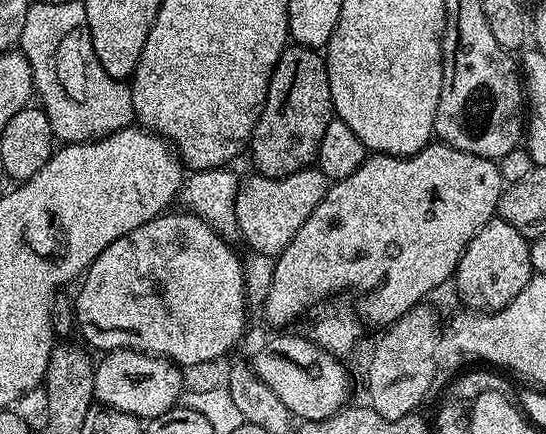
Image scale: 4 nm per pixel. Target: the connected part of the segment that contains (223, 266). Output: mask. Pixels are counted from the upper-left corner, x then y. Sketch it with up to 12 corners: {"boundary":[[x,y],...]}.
{"boundary":[[202,218],[115,240],[75,294],[100,352],[178,367],[245,334],[245,266]]}

